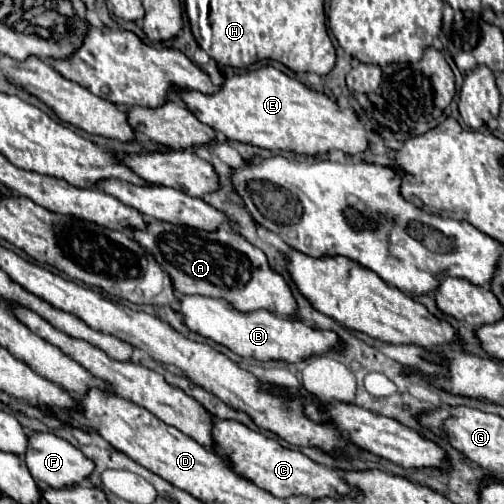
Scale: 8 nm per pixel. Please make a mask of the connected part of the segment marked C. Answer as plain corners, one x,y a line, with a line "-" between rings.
216,419
212,435
214,435
214,451
220,453
222,457
228,457
236,473
250,479
258,487
266,489
274,497
284,499
290,495
306,495
310,499
326,499
326,497
340,499
342,495
348,495
352,491
352,487
342,479
342,475
336,469
318,465
302,451
282,447
278,441
268,439
258,431
252,431
238,421

